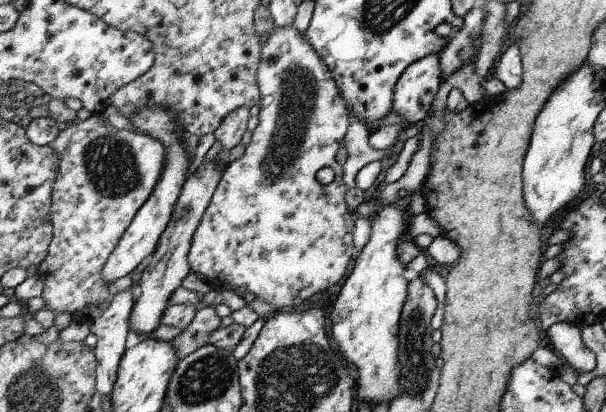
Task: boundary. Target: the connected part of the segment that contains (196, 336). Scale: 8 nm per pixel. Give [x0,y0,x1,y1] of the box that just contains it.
[171,303,221,360]

